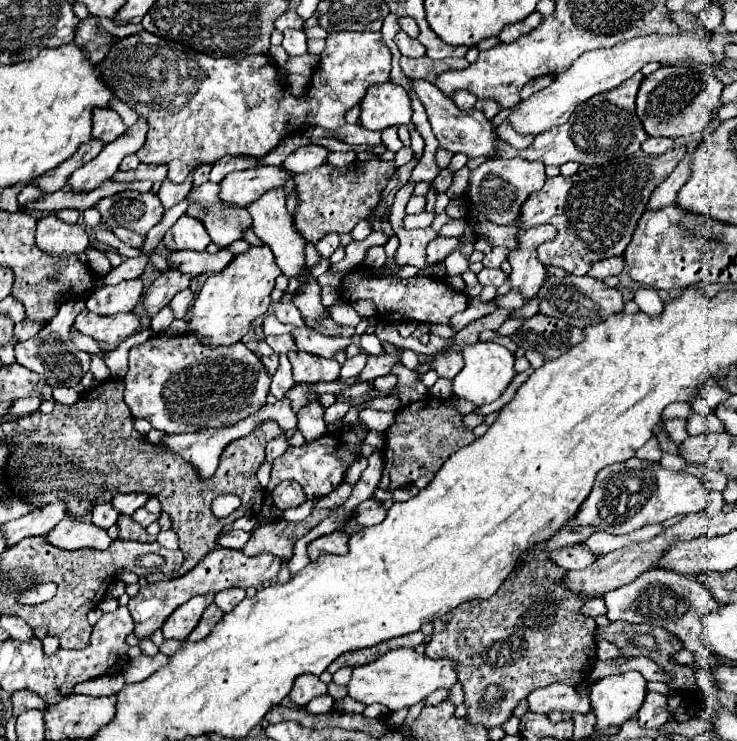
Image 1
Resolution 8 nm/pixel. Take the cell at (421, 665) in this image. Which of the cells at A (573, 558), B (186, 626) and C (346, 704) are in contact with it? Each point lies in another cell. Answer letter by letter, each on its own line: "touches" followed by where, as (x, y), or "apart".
A: apart
B: apart
C: touches (358, 700)

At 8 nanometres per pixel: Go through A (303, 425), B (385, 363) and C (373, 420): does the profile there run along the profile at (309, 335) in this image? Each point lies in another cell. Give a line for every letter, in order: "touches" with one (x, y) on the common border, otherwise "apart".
A: apart
B: apart
C: apart

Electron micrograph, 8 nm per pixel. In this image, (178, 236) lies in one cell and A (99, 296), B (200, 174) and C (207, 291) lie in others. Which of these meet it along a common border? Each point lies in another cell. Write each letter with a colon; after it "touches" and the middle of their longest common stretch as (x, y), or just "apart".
A: apart
B: apart
C: apart

